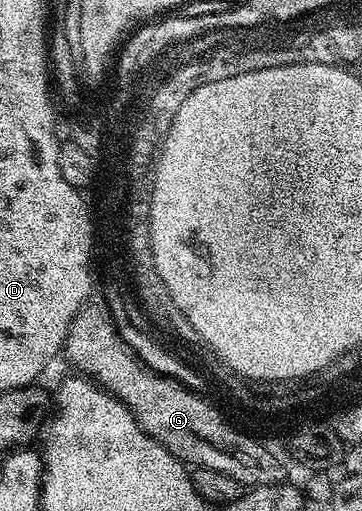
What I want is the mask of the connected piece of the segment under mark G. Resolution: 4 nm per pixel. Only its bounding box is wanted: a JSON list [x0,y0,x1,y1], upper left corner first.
[64,306,283,486]

